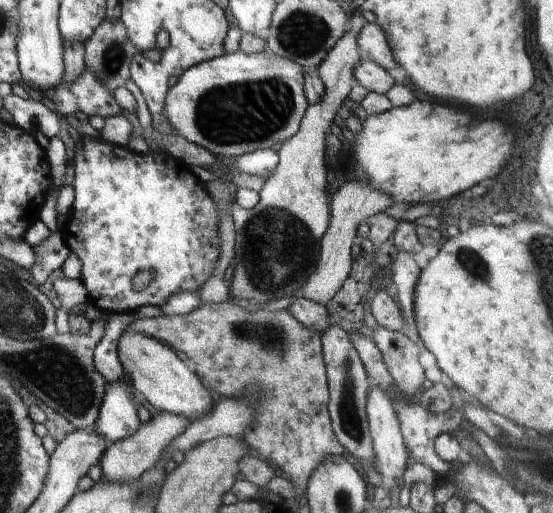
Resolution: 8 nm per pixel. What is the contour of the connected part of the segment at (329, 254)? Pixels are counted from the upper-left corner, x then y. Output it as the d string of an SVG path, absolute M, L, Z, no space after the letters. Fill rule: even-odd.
M345 181L330 198L331 220L327 232L322 240L322 251L317 272L302 288L302 295L313 302L326 306L335 297L345 284L352 270L351 247L357 237L358 226L372 216L385 213L386 209L395 204L395 201L380 193L368 184L357 181Z

